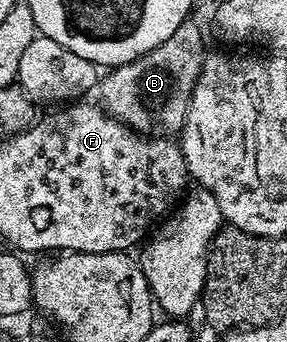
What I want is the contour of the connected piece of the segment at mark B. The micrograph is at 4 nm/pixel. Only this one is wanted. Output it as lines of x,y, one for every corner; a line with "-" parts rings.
193,21
184,22
180,25
180,29
176,29
176,33
172,33
172,37
168,37
168,41
164,41
156,49
144,53
131,63
122,63
119,67
107,70
96,87
96,94
102,98
100,106
107,115
118,119
124,126
136,132
149,133
154,137
173,136
181,132
186,120
192,89
200,75
203,58
201,29

